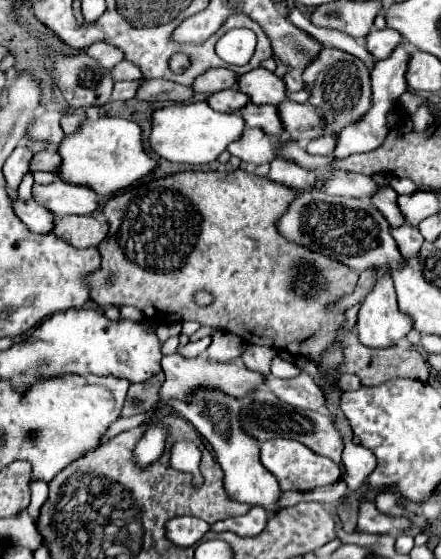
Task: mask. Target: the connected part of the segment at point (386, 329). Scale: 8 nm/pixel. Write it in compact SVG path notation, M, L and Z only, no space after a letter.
M383 273L375 287L371 289L371 293L363 299L361 309L359 309L359 317L357 317L357 331L359 331L359 341L367 347L375 347L375 349L383 349L383 347L391 347L395 345L399 339L403 339L409 331L413 329L413 321L411 317L407 317L405 313L399 311L397 307L397 295L393 289L393 281L389 273Z

